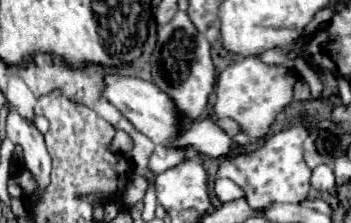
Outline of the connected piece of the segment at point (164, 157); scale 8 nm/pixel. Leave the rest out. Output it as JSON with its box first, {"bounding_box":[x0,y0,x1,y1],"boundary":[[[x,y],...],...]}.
{"bounding_box":[149,148,187,168],"boundary":[[[165,148],[165,154],[153,152],[149,162],[165,162],[167,168],[173,168],[173,166],[179,166],[181,162],[185,162],[185,152],[187,152],[187,148]]]}

